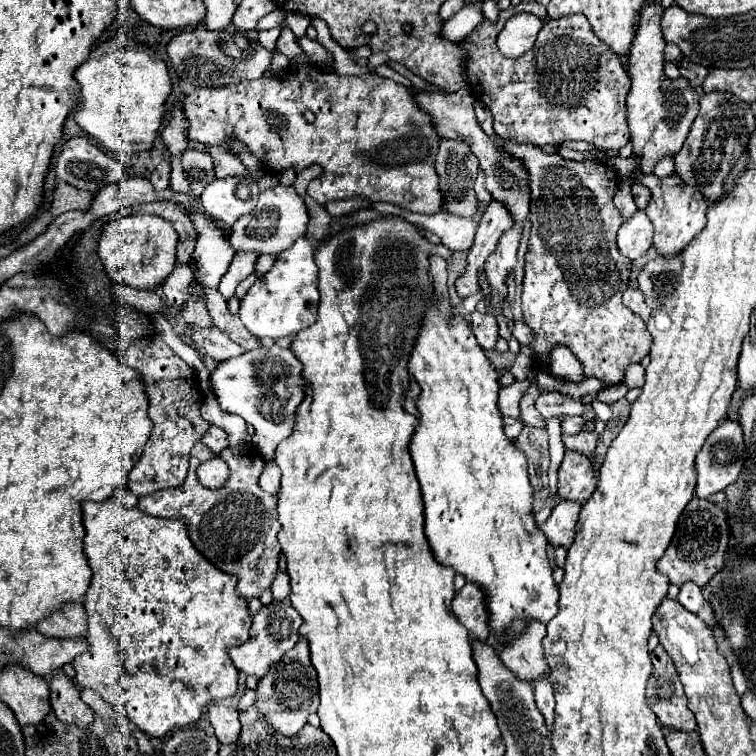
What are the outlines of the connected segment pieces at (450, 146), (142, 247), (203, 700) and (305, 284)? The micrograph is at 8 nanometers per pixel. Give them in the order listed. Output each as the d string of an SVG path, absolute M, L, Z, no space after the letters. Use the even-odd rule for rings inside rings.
M443 139L437 151L435 169L439 175L439 189L445 195L445 211L451 215L459 215L459 217L473 217L477 213L477 197L475 197L473 183L479 171L479 161L471 153L471 149L463 145L461 141Z
M127 215L105 223L99 239L99 257L112 281L135 289L155 289L173 271L177 261L177 231L157 215Z
M109 497L101 503L83 501L81 509L83 509L83 525L85 525L85 555L87 555L89 567L93 571L93 577L91 577L91 585L89 585L89 591L85 593L85 603L83 603L85 611L87 611L89 649L83 655L75 657L75 661L73 661L73 667L77 671L77 677L75 677L77 683L81 687L95 689L115 709L125 711L129 721L133 725L137 725L149 737L165 737L171 731L177 731L177 729L183 729L187 725L197 723L197 719L201 717L201 711L207 703L217 701L217 699L227 699L227 697L237 693L237 669L231 665L231 657L227 657L227 653L233 645L241 645L247 641L249 625L251 625L247 601L243 601L239 595L235 595L237 577L223 573L221 569L211 565L195 549L195 545L191 543L191 539L187 535L187 527L181 521L151 517L137 507L127 509L115 497Z
M299 237L299 241L291 245L291 249L279 253L275 265L247 291L247 295L241 299L239 317L251 335L279 339L285 335L295 335L317 321L319 269L315 265L313 255L315 247L305 237Z

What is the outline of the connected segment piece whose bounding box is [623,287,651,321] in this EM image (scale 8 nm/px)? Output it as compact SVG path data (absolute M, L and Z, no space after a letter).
M629 287L629 289L623 293L623 303L625 303L625 307L629 307L635 315L639 315L643 321L649 321L651 309L647 307L645 297L643 297L643 293L641 293L639 289Z

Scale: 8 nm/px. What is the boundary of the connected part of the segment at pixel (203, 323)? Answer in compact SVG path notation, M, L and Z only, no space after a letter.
M193 279L193 283L191 283L191 293L193 293L193 299L185 301L179 311L183 317L181 321L185 325L195 325L201 329L215 327L215 323L207 311L207 305L205 305L205 289L203 289L203 285L199 285L197 279Z

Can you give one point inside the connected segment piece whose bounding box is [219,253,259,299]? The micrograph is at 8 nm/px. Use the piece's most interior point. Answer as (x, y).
(243, 263)

